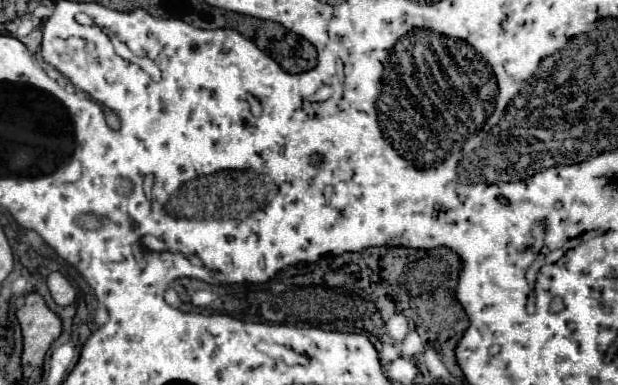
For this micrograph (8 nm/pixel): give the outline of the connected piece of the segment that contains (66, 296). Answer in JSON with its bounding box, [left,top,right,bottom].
[47,271,76,305]

